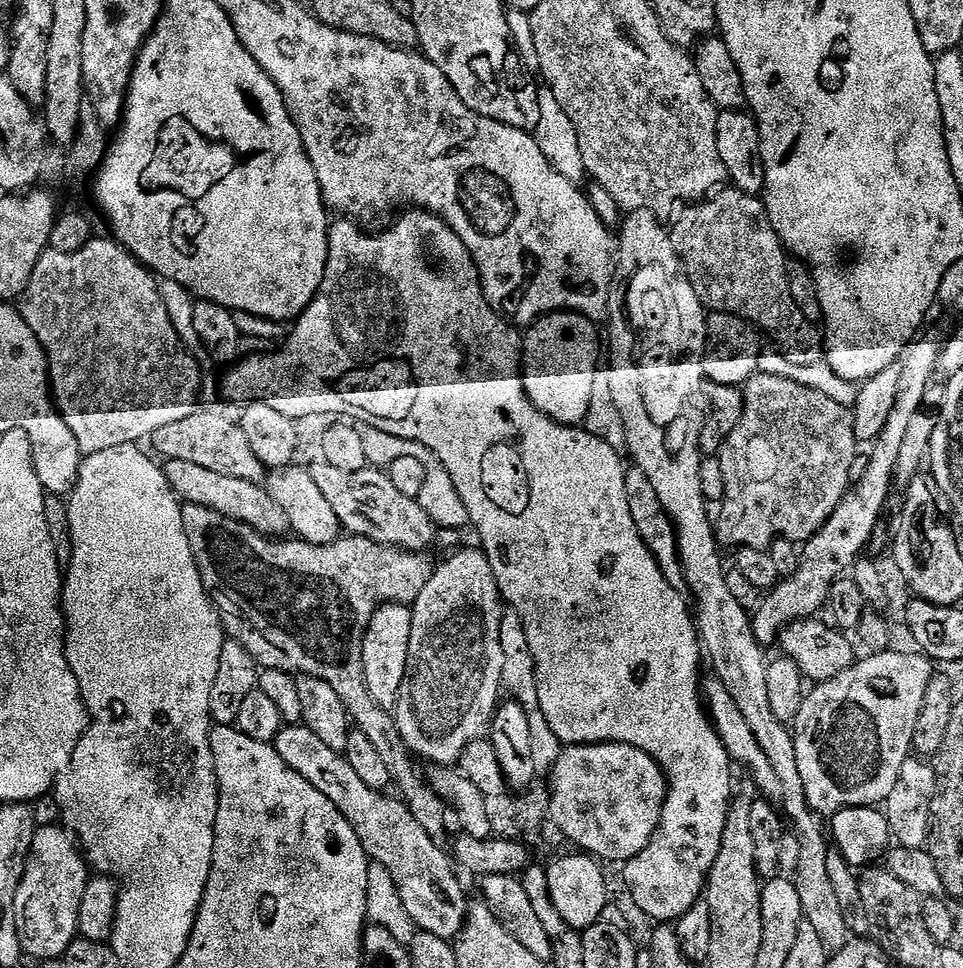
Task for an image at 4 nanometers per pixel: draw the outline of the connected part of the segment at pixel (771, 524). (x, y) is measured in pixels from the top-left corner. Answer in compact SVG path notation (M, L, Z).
M757 371L749 375L742 391L744 414L740 425L718 456L718 462L724 468L726 499L723 501L724 511L714 526L716 538L724 548L732 546L764 551L769 551L777 538L806 542L823 524L827 524L853 483L852 467L856 464L858 449L853 409L839 405L810 386L767 372Z

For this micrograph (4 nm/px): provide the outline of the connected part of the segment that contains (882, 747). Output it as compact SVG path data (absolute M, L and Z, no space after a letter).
M889 650L879 654L871 653L865 655L865 657L864 660L859 659L849 670L842 672L835 678L817 683L812 688L814 690L808 696L806 694L799 703L794 718L794 721L796 720L796 724L794 723L794 735L796 737L795 749L798 750L799 774L802 775L803 786L806 788L807 800L810 802L811 808L821 816L839 815L840 811L848 808L875 807L888 800L892 790L894 790L894 786L896 786L901 777L904 764L908 759L911 759L916 730L920 724L921 713L930 694L928 688L936 668L933 661L927 658L927 656L918 652L910 654L908 652Z

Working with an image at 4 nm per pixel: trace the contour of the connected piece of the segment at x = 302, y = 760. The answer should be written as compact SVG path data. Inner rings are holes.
M305 724L287 725L282 728L279 735L276 736L274 747L276 753L288 766L306 778L315 789L321 790L322 794L338 807L343 817L354 826L355 833L358 834L359 841L362 842L363 850L369 859L375 864L384 866L392 876L402 903L415 922L417 929L434 934L435 937L449 942L455 941L464 931L469 918L470 899L468 900L459 878L452 870L454 866L449 855L441 845L434 843L426 830L423 830L418 820L410 812L408 805L397 797L390 798L388 794L368 786L361 780L343 753L332 750L322 738L319 738L318 734Z

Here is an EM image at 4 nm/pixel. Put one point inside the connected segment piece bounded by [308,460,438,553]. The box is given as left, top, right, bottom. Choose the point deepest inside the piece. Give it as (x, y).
(367, 503)

